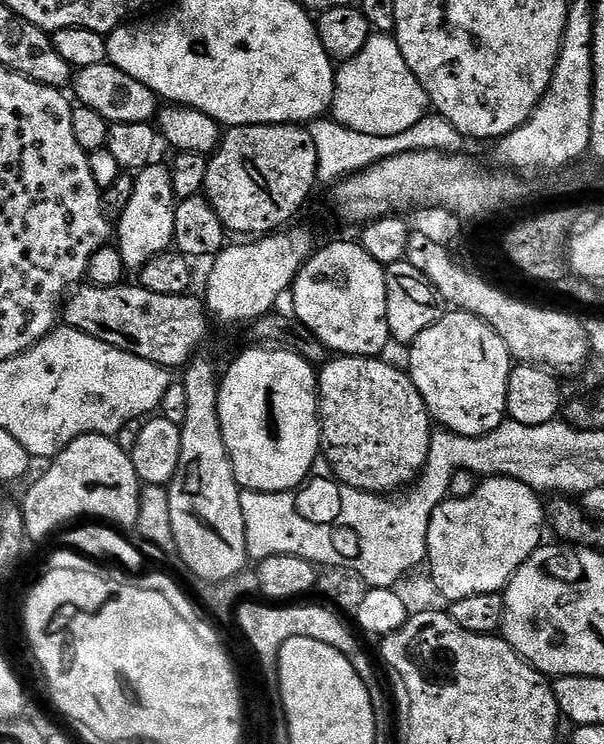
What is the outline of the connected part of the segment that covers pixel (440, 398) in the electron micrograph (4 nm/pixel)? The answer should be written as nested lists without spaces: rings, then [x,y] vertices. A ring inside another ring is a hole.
[[[464,319],[462,337],[460,324],[452,320],[448,328],[443,322],[426,326],[411,341],[406,365],[412,387],[422,398],[429,417],[441,429],[468,438],[481,438],[504,421],[507,411],[509,383],[499,380],[484,346],[481,321]]]

